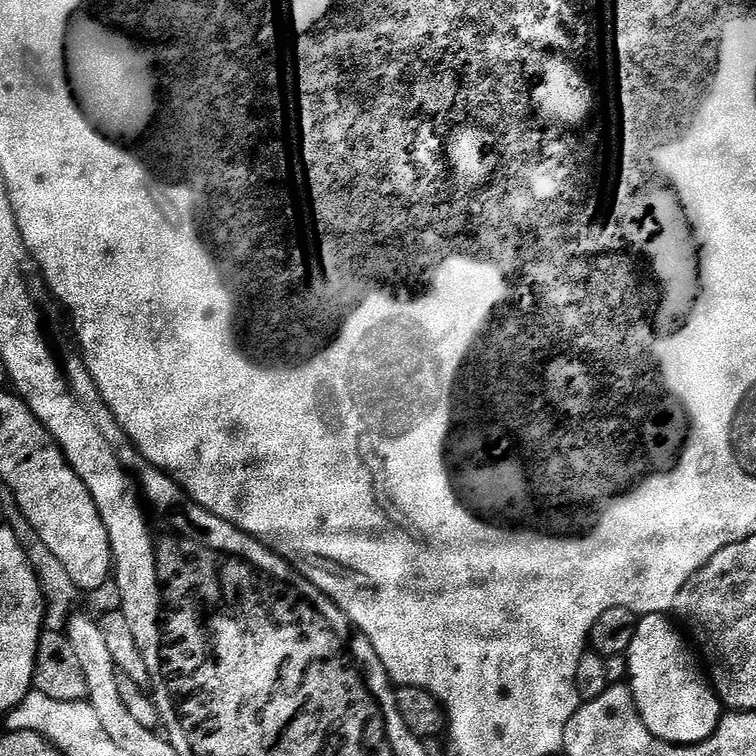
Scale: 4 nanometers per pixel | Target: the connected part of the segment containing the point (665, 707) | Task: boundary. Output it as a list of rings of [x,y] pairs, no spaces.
[[[644,614],[639,617],[631,633],[632,645],[628,648],[628,680],[636,711],[640,720],[650,730],[650,734],[665,740],[667,744],[699,744],[710,736],[722,715],[719,696],[707,683],[692,683],[696,672],[688,668],[688,660],[680,656],[671,660],[668,656],[656,657],[656,636],[668,640],[675,634],[677,625],[664,617],[664,614]]]

